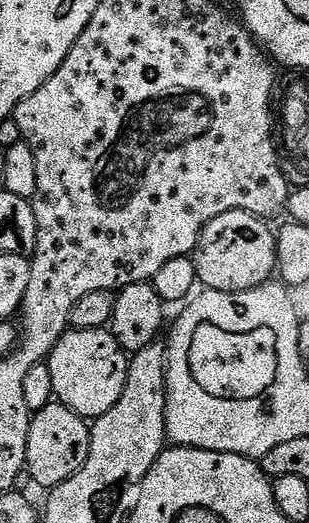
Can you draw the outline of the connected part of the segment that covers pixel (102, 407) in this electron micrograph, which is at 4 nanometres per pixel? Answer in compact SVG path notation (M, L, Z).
M69 328L46 358L50 379L54 379L55 400L85 419L106 415L106 411L118 403L126 387L129 360L129 354L125 353L118 339L107 328Z

